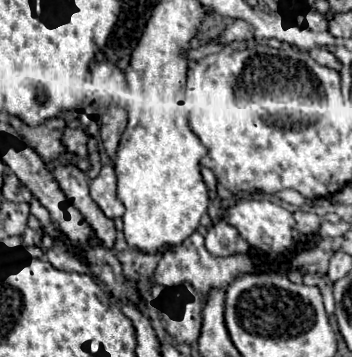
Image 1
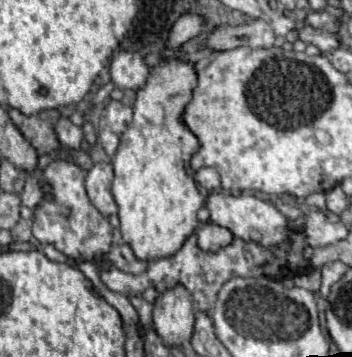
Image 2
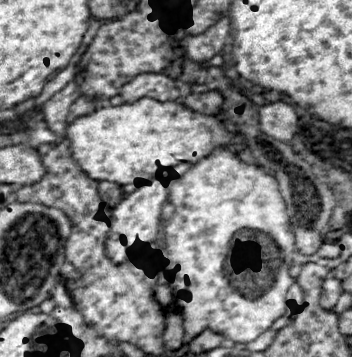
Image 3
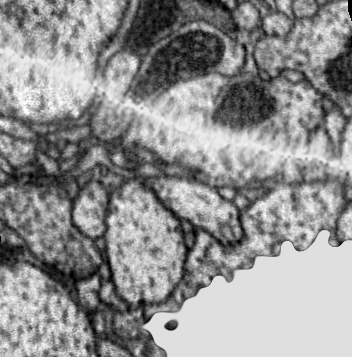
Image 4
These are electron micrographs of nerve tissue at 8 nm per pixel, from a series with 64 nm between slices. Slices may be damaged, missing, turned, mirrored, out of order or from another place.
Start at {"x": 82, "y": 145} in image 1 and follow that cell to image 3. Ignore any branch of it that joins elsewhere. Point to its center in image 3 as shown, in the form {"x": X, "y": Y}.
{"x": 201, "y": 48}

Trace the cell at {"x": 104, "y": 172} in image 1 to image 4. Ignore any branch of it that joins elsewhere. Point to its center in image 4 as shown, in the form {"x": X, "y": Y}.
{"x": 90, "y": 205}

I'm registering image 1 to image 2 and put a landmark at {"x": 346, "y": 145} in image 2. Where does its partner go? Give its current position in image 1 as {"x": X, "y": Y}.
{"x": 347, "y": 142}

